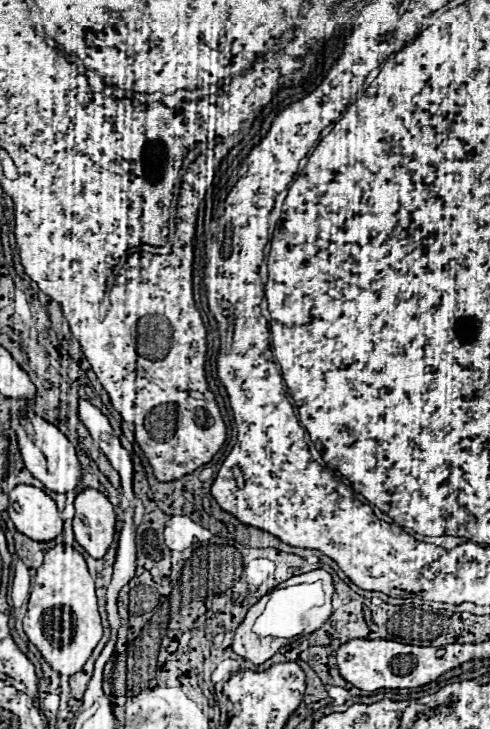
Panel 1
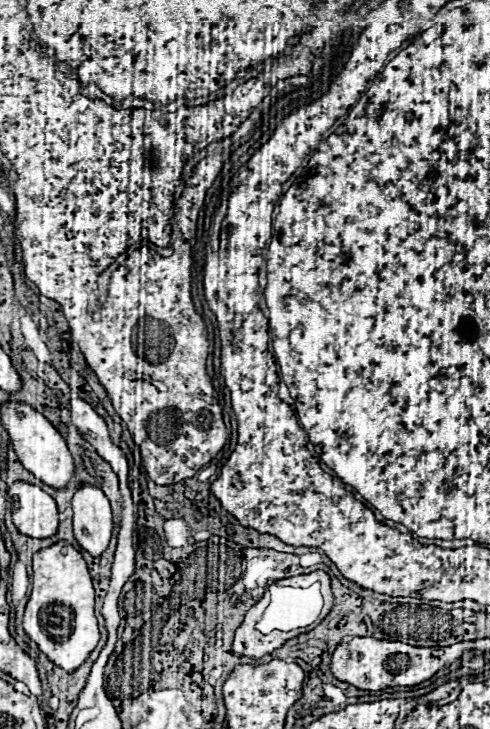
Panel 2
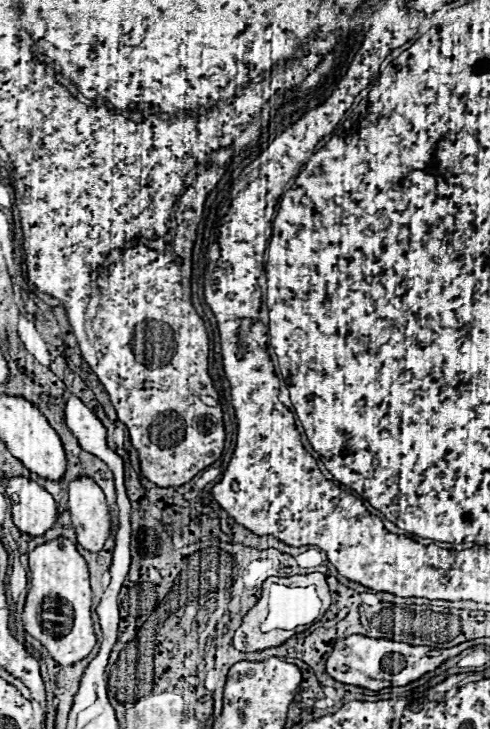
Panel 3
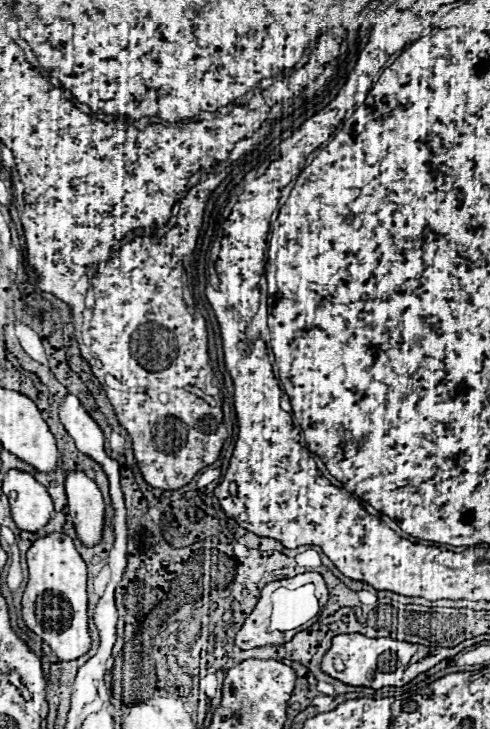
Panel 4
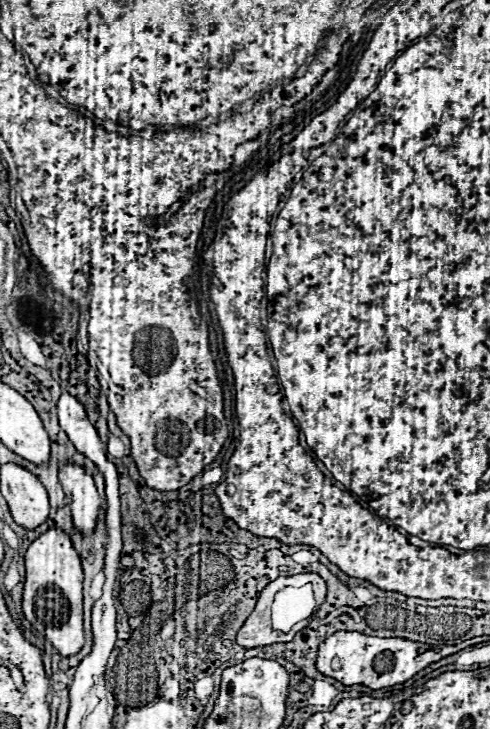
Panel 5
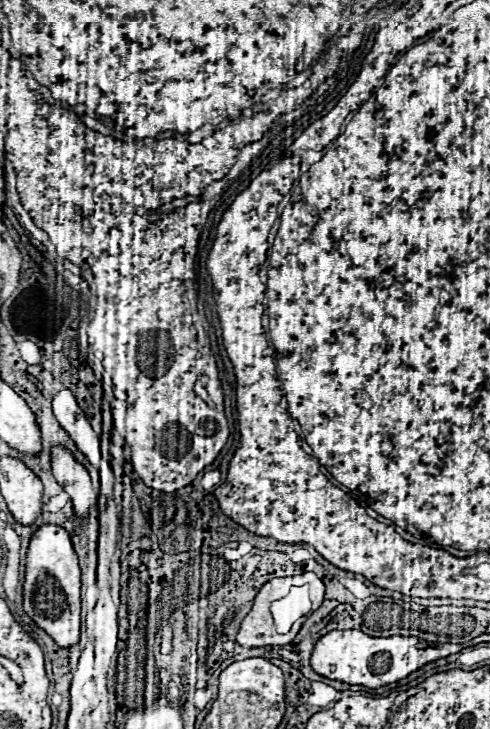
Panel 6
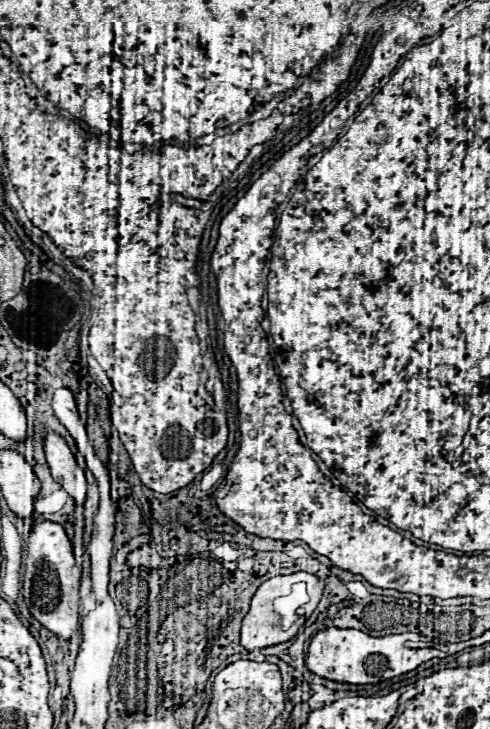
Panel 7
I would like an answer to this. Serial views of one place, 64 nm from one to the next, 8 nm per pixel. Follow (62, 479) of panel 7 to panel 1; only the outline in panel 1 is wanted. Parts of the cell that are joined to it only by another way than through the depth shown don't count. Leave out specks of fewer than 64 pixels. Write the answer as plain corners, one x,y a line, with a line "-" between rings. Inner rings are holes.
84,488
74,500
74,508
76,542
92,558
102,558
116,534
116,514
112,510
112,504
102,492
94,488

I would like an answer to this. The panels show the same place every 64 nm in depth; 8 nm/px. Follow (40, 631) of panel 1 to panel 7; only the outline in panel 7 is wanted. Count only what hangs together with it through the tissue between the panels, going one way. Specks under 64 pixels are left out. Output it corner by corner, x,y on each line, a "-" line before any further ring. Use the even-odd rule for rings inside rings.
40,522
30,530
26,542
26,560
24,560
24,586
22,594
26,598
30,614
48,630
60,638
70,638
78,626
78,588
80,588
80,568
74,562
72,542
66,536
64,528
56,522

